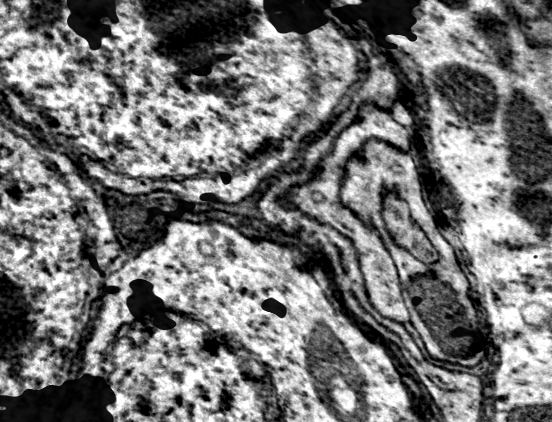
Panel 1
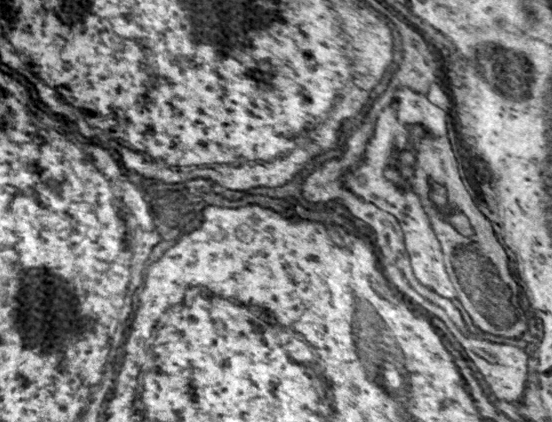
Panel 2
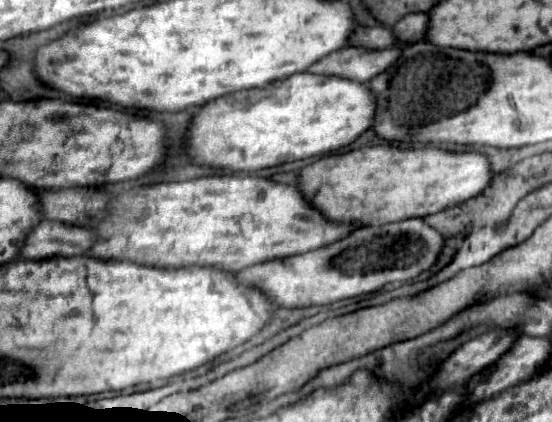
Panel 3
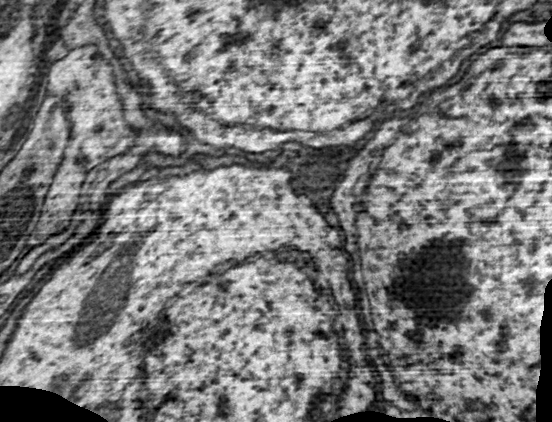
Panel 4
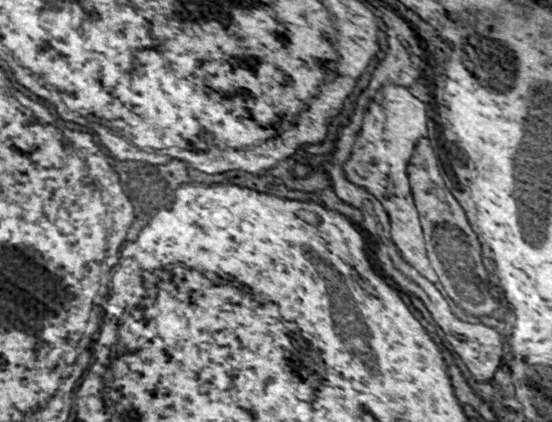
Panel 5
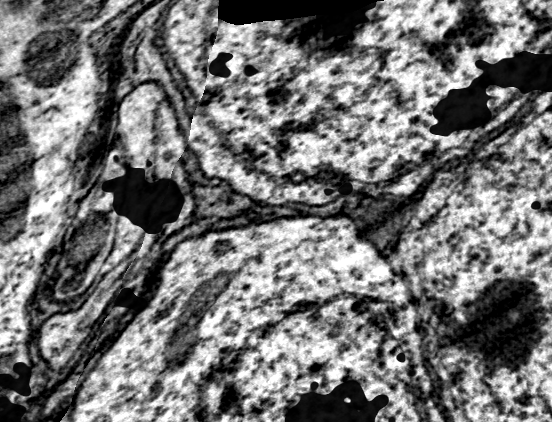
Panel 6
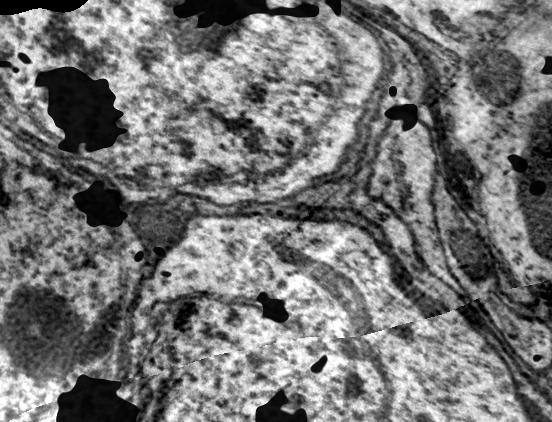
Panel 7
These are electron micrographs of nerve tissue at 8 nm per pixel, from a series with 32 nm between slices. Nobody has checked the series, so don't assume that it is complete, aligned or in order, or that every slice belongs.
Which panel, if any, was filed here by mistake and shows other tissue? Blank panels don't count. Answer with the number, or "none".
3

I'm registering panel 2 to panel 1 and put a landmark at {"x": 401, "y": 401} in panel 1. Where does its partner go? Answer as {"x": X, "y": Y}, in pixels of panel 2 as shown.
{"x": 450, "y": 380}

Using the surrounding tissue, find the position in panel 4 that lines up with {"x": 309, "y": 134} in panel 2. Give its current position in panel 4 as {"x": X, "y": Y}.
{"x": 183, "y": 93}

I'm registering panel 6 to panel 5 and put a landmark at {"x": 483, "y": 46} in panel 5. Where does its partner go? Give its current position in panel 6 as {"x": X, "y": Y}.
{"x": 59, "y": 39}

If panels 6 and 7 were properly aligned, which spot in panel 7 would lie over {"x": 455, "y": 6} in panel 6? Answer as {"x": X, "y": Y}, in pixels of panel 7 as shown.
{"x": 74, "y": 16}

